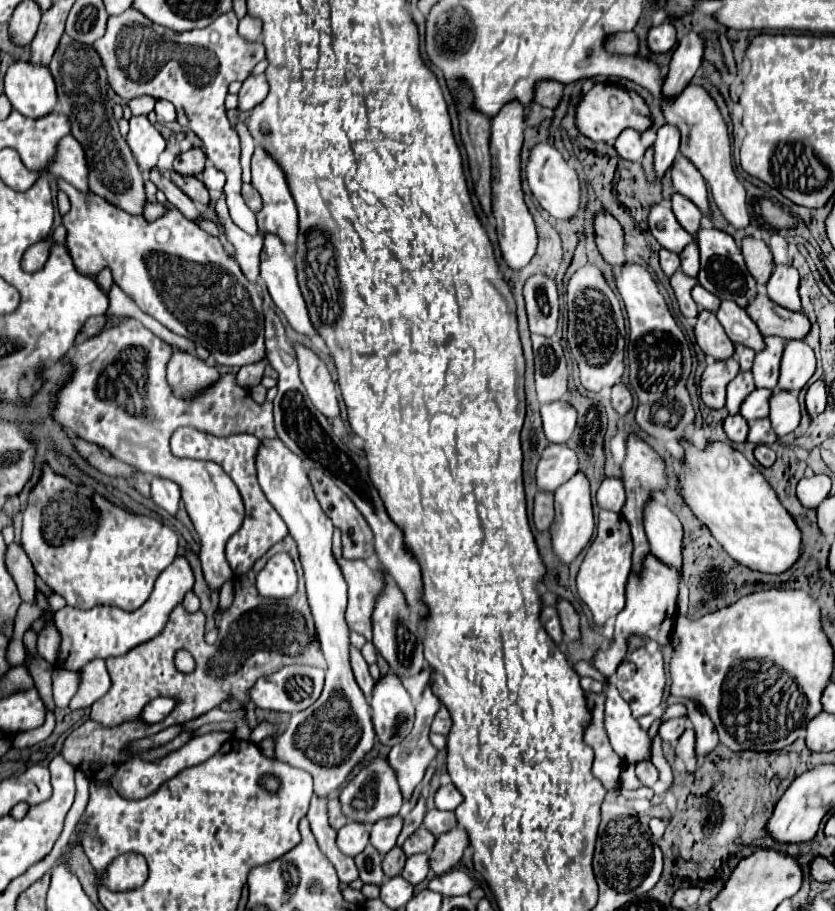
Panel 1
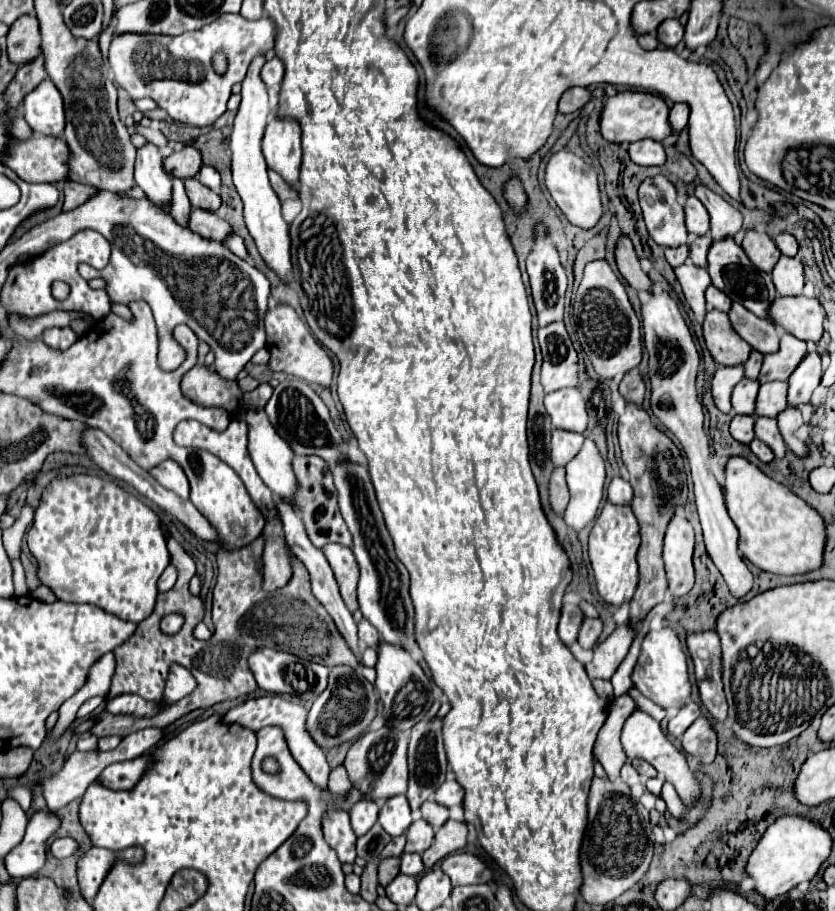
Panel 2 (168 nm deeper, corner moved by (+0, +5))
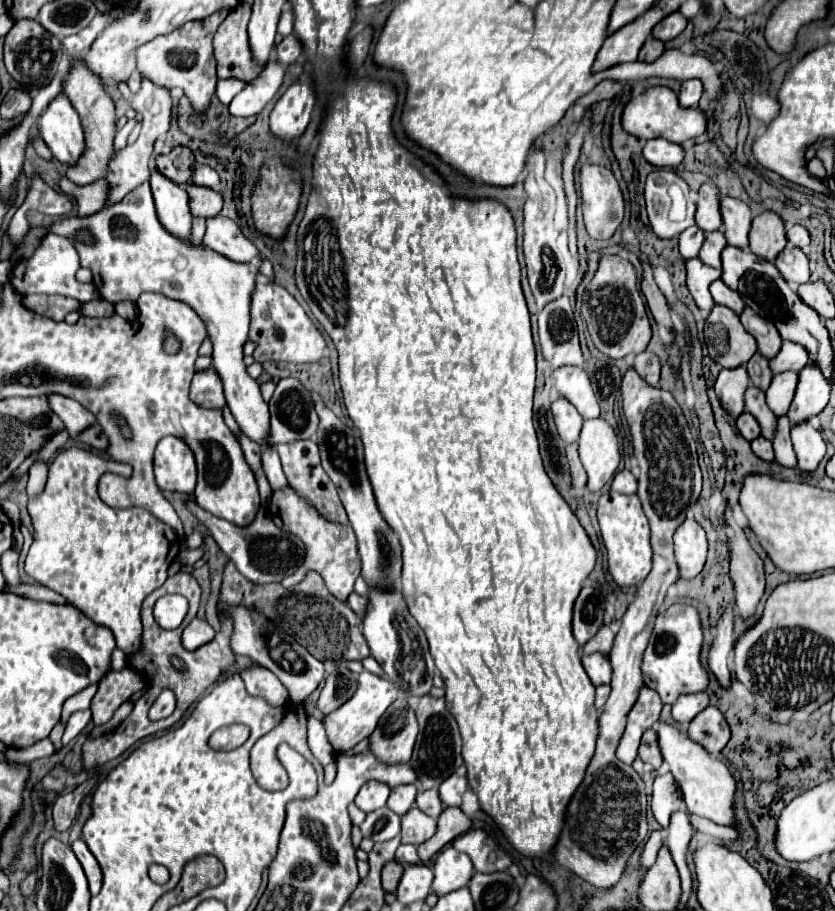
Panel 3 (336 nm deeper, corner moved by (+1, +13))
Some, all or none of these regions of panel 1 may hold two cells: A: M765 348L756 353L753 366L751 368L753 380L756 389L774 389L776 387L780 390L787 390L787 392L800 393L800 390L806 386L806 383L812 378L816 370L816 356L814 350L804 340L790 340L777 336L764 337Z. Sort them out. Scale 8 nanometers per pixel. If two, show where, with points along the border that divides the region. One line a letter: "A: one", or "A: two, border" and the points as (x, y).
A: two, border (787, 341), (782, 351), (777, 386)

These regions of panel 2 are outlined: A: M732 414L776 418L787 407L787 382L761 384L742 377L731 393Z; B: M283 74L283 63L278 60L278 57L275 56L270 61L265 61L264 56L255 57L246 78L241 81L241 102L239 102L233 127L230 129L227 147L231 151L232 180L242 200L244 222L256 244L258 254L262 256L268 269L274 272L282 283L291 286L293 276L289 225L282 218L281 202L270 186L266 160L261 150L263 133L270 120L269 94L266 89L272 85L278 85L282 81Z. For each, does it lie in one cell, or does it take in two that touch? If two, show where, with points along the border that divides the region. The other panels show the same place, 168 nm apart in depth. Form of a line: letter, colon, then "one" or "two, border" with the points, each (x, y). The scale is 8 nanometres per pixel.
A: two, border (761, 384), (755, 396), (753, 416)
B: two, border (267, 61), (259, 70), (261, 82), (266, 87)

